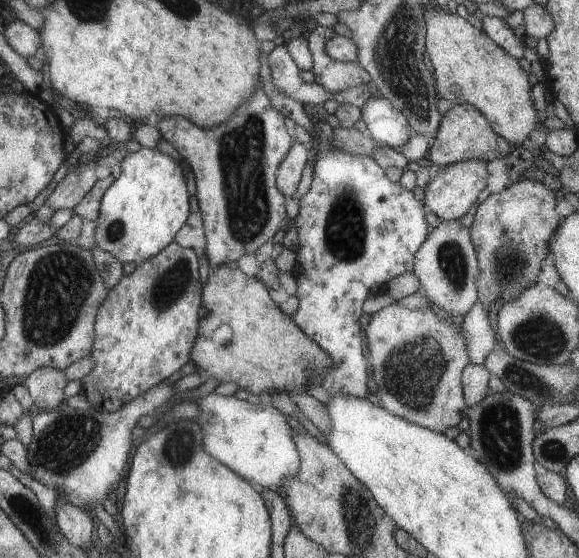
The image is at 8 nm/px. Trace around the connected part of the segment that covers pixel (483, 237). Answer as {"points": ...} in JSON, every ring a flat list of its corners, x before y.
{"points":[[533,180,515,181,497,193,491,193,478,206,473,224,470,226,470,237,476,248,478,258,478,300,483,305,491,307,497,300,508,303,526,288,537,282,541,263,550,253,549,241,560,225,561,218,556,211,558,194,549,190,541,182]]}

